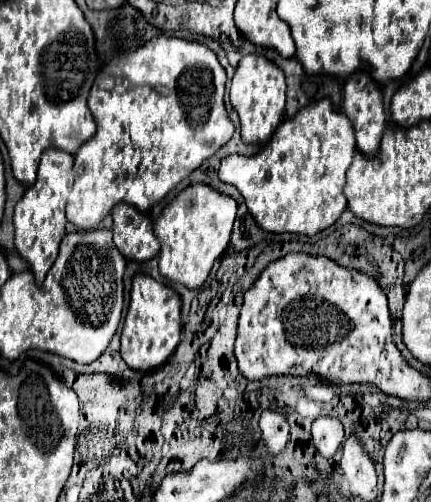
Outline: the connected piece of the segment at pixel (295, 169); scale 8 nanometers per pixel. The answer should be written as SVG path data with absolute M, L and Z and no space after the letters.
M330 99L302 107L294 117L284 119L274 137L252 157L228 155L220 165L220 181L234 185L254 217L256 225L270 233L316 235L346 209L344 175L356 151L354 129L348 117L332 109Z

